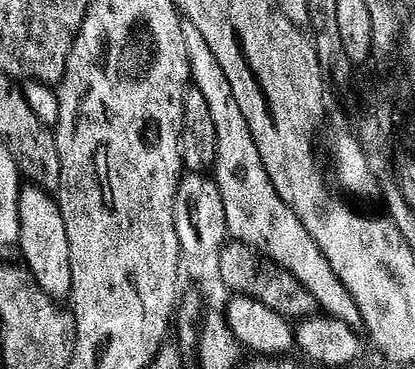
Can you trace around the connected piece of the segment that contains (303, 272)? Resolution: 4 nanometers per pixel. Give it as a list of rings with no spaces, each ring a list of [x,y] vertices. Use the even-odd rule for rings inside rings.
[[[187,18],[183,19],[181,27],[188,47],[191,81],[208,102],[212,120],[216,123],[217,164],[214,179],[224,200],[229,237],[243,242],[259,254],[265,254],[277,266],[283,266],[288,272],[292,272],[292,276],[296,276],[296,280],[300,280],[300,284],[304,284],[304,288],[312,292],[319,307],[329,317],[344,320],[344,324],[355,328],[361,327],[362,317],[360,308],[356,308],[356,300],[352,300],[348,288],[340,284],[336,272],[332,272],[316,240],[308,236],[304,224],[300,224],[292,208],[284,204],[284,200],[280,200],[261,162],[260,152],[235,98],[233,86],[219,62],[217,51],[213,50],[202,32],[203,27]]]

